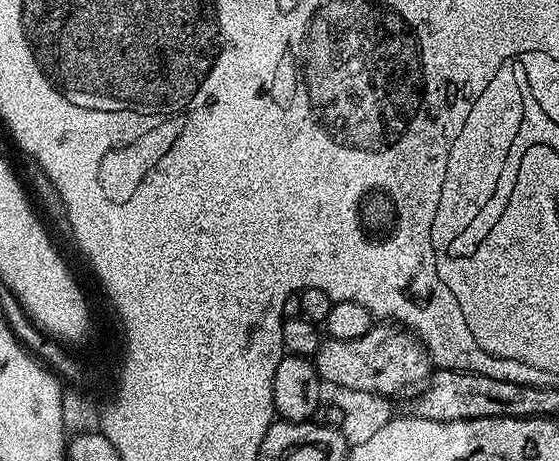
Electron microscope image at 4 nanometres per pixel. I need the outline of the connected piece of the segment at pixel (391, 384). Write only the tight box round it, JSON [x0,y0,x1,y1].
[312,324,432,399]

